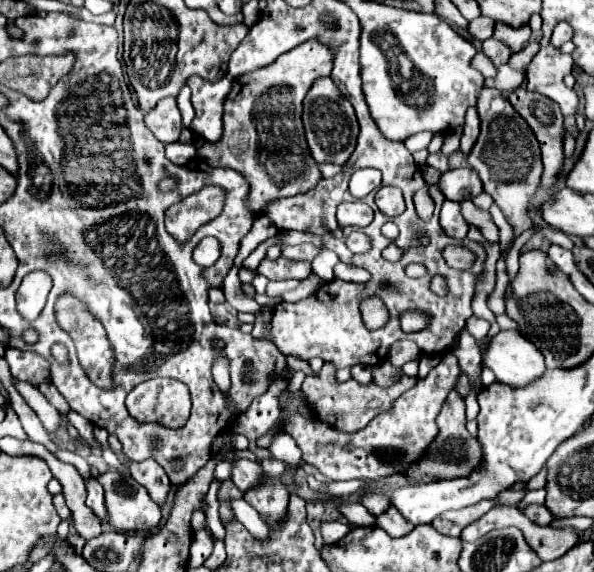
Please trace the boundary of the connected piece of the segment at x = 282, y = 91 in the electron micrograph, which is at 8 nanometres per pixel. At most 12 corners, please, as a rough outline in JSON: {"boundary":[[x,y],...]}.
{"boundary":[[309,39],[233,81],[199,157],[249,205],[319,183],[301,113],[333,51]]}

